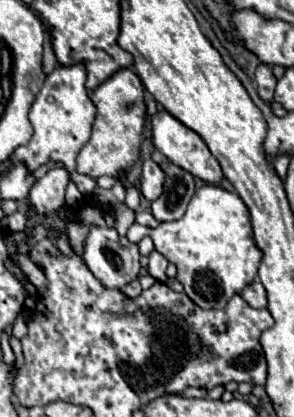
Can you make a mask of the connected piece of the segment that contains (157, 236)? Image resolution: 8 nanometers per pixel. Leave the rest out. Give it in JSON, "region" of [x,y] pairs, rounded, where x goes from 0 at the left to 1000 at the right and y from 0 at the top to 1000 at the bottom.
{"region":[[[694,441],[667,456],[612,528],[558,532],[537,547],[449,537],[429,566],[442,580],[476,580],[483,566],[510,566],[531,600],[599,638],[599,667],[626,686],[633,710],[694,743],[755,743],[796,705],[816,705],[878,657],[891,619],[864,585],[837,489],[803,460],[776,460],[728,441]]]}

